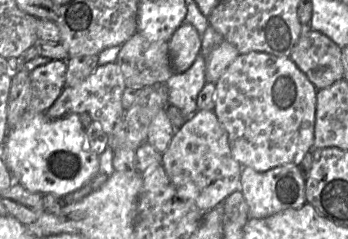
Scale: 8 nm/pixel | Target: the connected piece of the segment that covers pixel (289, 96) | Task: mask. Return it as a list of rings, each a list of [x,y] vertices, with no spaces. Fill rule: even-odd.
[[[263,52],[239,54],[215,84],[213,109],[228,133],[233,157],[243,166],[260,172],[286,164],[299,166],[305,155],[312,152],[317,91],[289,56]]]

